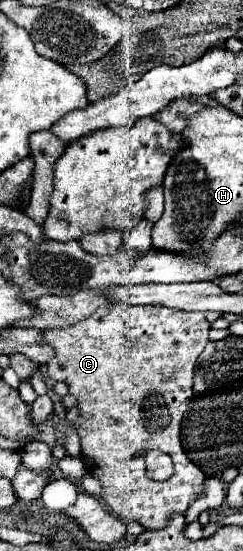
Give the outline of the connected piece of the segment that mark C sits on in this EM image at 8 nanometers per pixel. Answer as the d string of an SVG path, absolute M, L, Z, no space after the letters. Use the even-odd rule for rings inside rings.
M112 304L112 308L104 308L104 312L96 312L92 316L88 316L88 320L82 320L80 324L72 324L68 328L46 328L40 330L40 344L48 344L50 348L54 348L54 356L44 364L44 376L48 376L52 382L66 382L70 388L70 394L78 400L78 434L80 434L80 442L82 442L82 460L88 468L88 472L100 482L102 486L102 500L106 502L106 506L110 508L110 512L114 512L118 518L122 520L136 520L140 522L144 528L164 528L168 522L168 516L172 512L186 512L186 508L198 498L200 488L204 486L204 472L192 464L192 460L186 456L184 448L182 448L182 440L180 440L180 424L184 418L184 412L188 410L188 404L194 396L192 392L192 378L194 378L194 364L196 358L202 354L204 346L208 344L208 330L210 324L206 320L206 316L202 312L182 312L182 310L174 310L174 308L164 308L164 306L124 306L124 304ZM146 448L156 448L162 450L166 454L170 454L172 462L174 462L174 474L166 480L166 482L156 482L150 480L144 472L144 460L140 458L140 452Z

